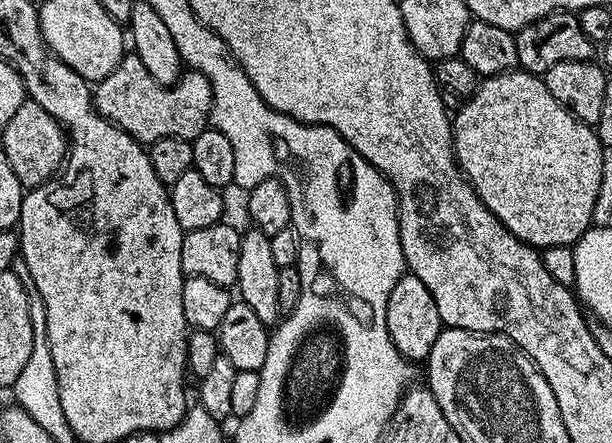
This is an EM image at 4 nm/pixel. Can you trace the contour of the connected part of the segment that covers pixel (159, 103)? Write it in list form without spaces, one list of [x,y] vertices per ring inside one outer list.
[[[134,53],[125,54],[118,69],[95,84],[94,102],[103,119],[110,120],[115,127],[122,128],[130,137],[145,145],[162,137],[194,140],[209,130],[212,118],[212,90],[206,76],[188,69],[181,74],[178,82],[171,87],[163,87],[150,77],[146,65],[142,65]]]

